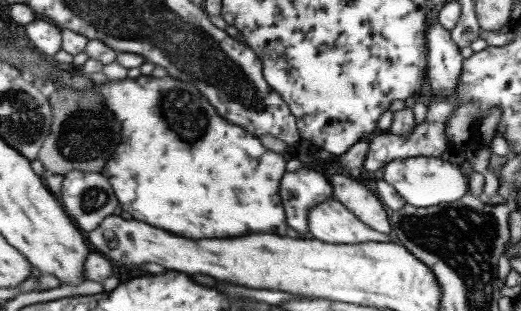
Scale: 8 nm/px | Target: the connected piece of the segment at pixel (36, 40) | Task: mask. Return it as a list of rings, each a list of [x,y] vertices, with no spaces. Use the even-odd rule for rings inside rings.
[[[48,19],[30,23],[28,25],[28,31],[24,35],[30,41],[30,45],[34,45],[36,51],[40,51],[46,57],[52,57],[60,49],[64,49],[62,29],[60,27],[54,27],[54,23],[48,21]]]

